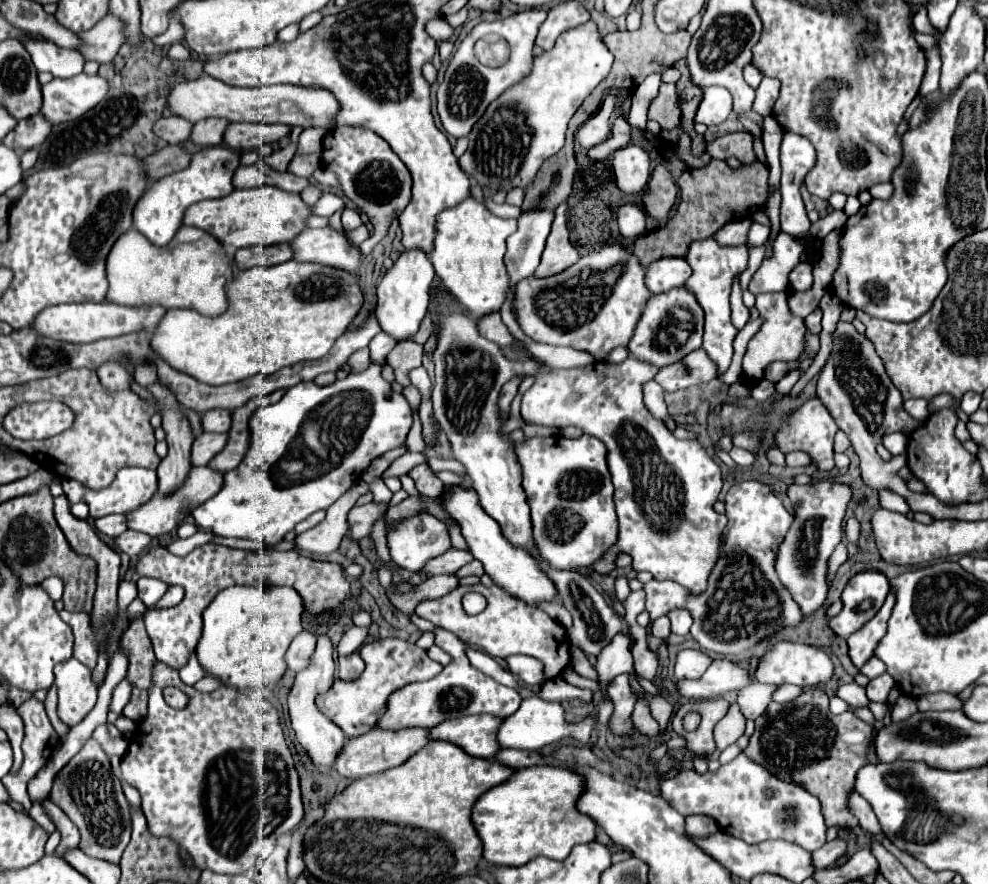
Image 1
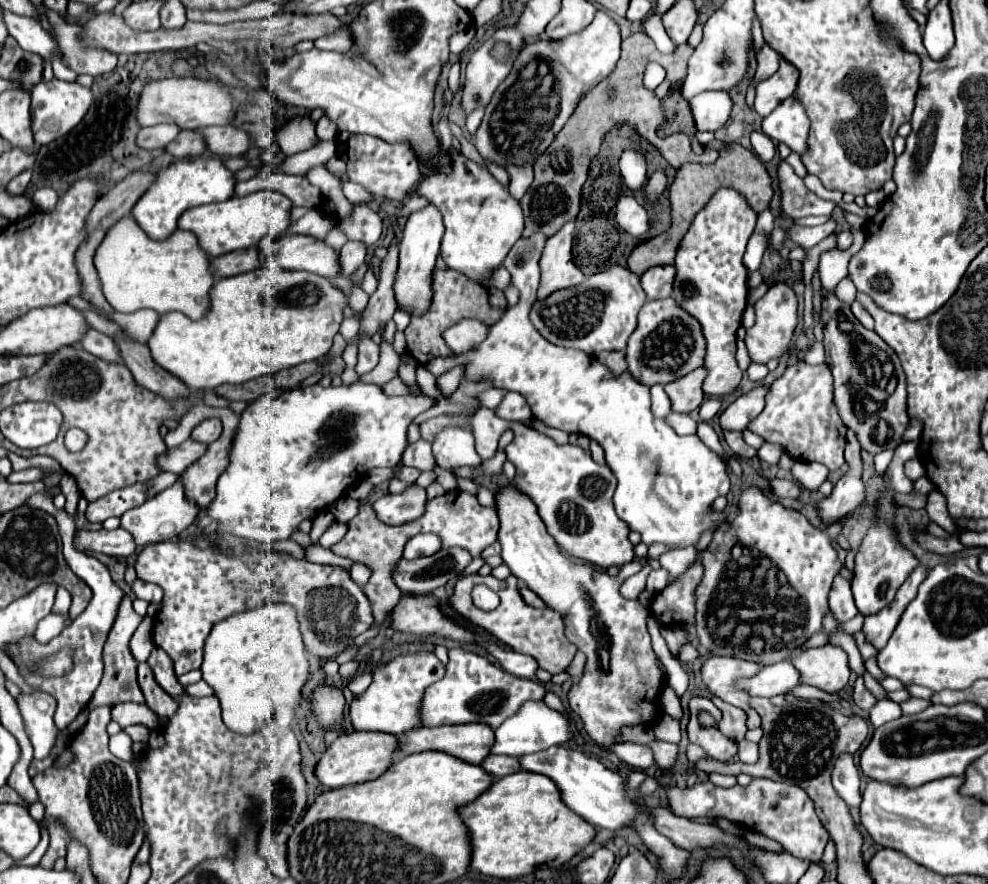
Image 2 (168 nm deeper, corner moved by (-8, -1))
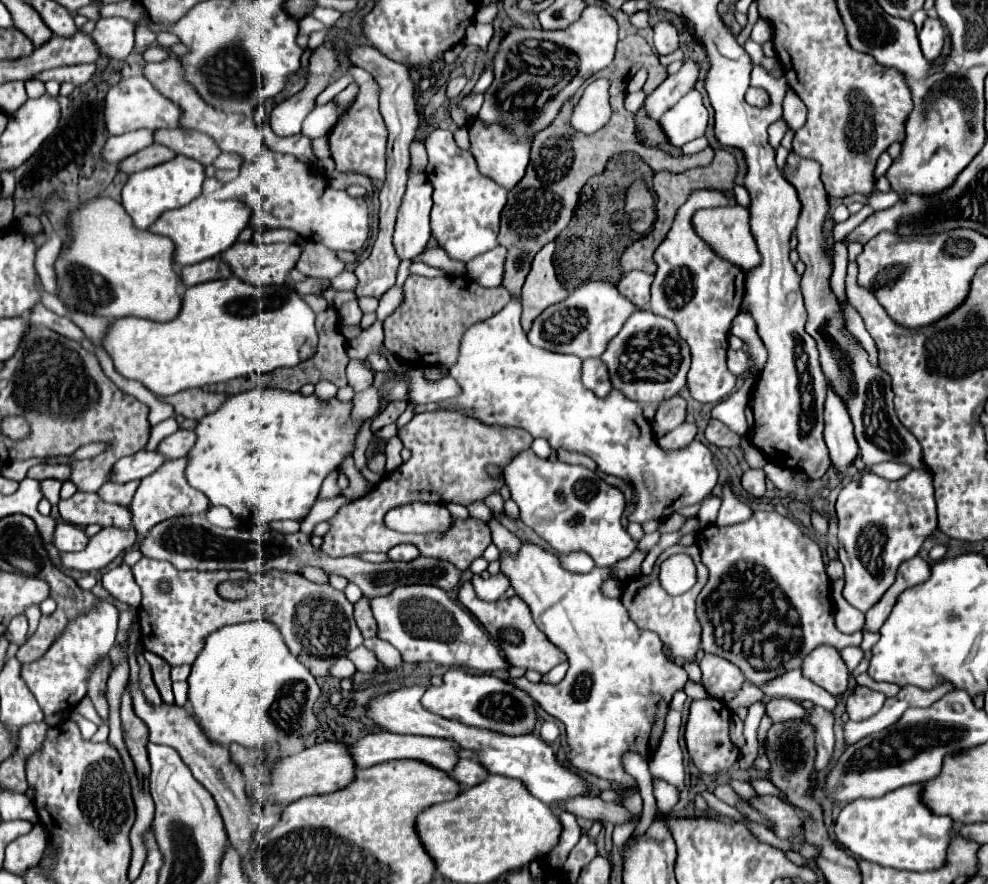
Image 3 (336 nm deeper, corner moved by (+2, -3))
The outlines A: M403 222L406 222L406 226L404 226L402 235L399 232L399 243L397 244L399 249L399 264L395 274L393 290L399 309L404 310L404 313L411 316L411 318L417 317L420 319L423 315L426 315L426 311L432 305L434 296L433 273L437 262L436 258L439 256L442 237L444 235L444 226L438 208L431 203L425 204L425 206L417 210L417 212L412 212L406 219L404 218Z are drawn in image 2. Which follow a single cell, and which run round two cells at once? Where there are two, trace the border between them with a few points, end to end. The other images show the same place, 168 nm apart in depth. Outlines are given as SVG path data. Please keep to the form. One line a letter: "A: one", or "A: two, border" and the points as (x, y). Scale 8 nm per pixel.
A: one

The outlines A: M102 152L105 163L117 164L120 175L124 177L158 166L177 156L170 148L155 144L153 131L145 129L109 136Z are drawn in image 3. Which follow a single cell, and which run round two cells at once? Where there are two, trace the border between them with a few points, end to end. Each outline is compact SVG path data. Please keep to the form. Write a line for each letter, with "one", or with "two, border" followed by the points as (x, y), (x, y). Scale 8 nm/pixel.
A: two, border (153, 143), (128, 155), (117, 164)

